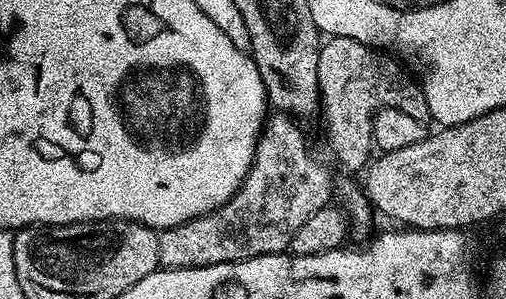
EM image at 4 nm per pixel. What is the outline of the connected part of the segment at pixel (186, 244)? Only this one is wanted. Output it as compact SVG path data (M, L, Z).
M272 112L263 126L262 133L259 134L255 158L238 191L220 209L201 215L197 219L189 219L177 227L158 230L157 248L162 268L196 269L290 250L297 227L301 227L301 223L305 223L309 215L324 209L333 197L331 173L311 154L307 137L299 125L302 124L288 114Z

